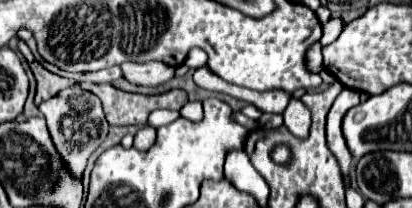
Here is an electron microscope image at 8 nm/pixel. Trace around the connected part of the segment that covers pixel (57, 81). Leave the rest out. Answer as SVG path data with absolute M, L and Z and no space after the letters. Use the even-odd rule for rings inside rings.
M20 40L20 42L18 42L18 48L20 48L20 52L24 54L24 58L28 60L30 70L34 72L34 78L36 78L36 82L38 82L38 90L36 90L36 104L40 104L40 102L48 100L48 98L52 98L52 96L54 96L54 94L58 94L62 88L66 88L66 86L74 84L72 80L60 78L60 76L56 76L56 74L48 72L46 68L42 68L42 66L36 62L36 58L32 56L32 52L28 50L26 42L22 42L22 40Z

